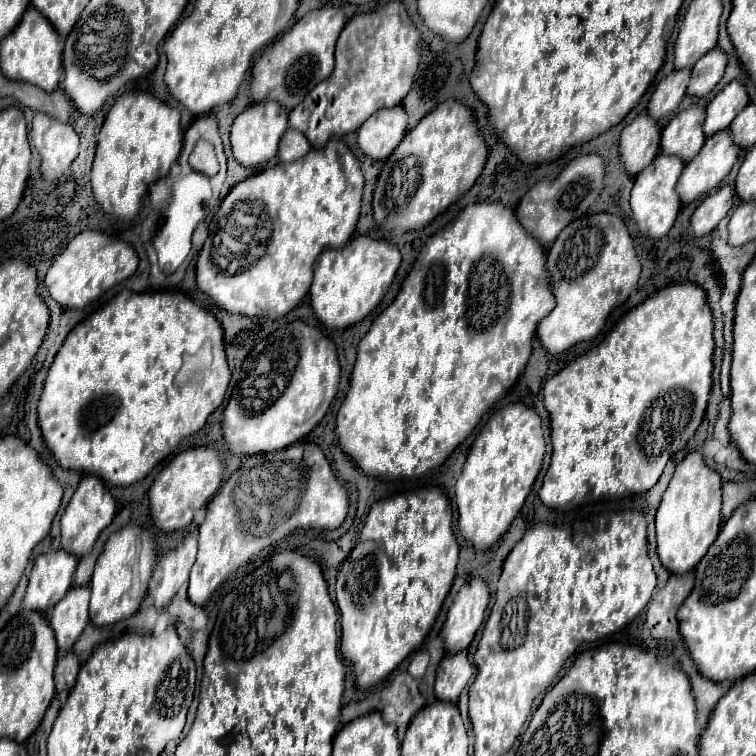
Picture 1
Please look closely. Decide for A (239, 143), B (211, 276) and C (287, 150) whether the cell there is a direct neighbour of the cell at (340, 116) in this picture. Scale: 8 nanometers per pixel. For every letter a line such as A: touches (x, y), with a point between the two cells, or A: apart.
A: touches (288, 118)
B: touches (327, 143)
C: touches (303, 134)

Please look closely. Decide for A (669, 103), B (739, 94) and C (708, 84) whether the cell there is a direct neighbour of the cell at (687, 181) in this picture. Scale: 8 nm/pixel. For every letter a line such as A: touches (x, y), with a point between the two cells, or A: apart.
A: apart
B: touches (717, 132)
C: apart

